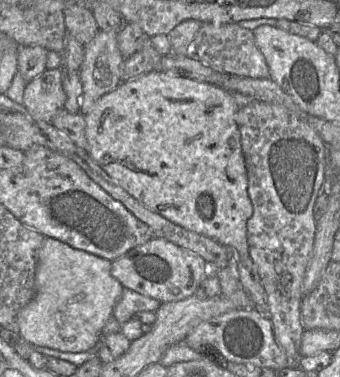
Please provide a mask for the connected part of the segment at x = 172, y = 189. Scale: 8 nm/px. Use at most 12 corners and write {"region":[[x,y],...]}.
{"region":[[153,71],[84,116],[152,212],[249,256],[231,92]]}

